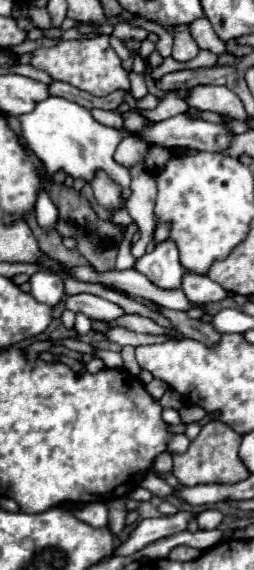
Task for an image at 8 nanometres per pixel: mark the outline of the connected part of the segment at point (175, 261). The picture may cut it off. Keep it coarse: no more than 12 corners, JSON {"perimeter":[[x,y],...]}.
{"perimeter":[[161,242],[135,270],[159,288],[181,288],[177,246]]}

